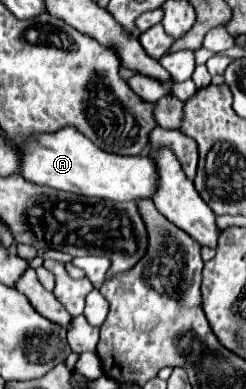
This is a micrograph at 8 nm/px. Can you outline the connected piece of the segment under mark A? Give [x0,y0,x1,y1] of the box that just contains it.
[16,127,160,201]

